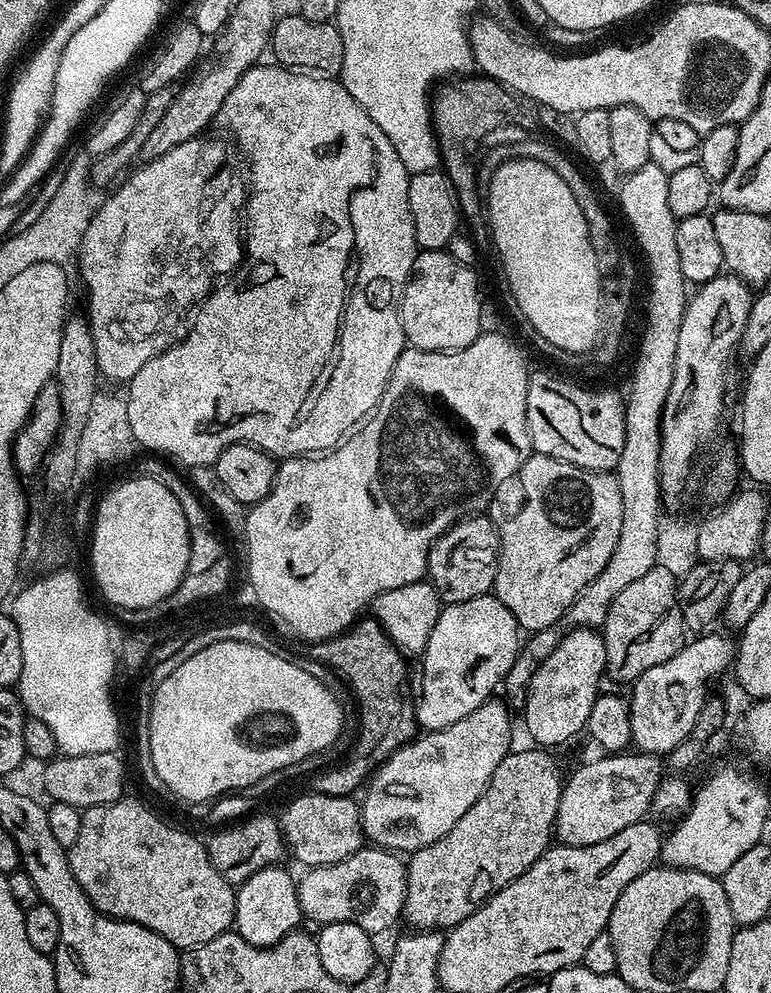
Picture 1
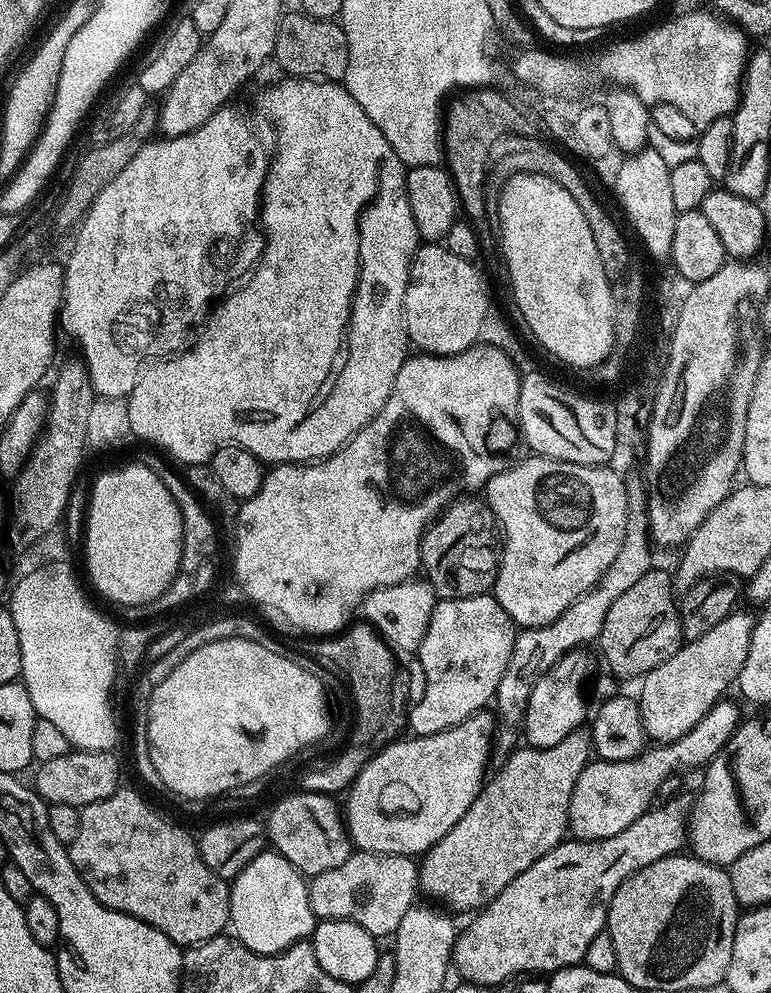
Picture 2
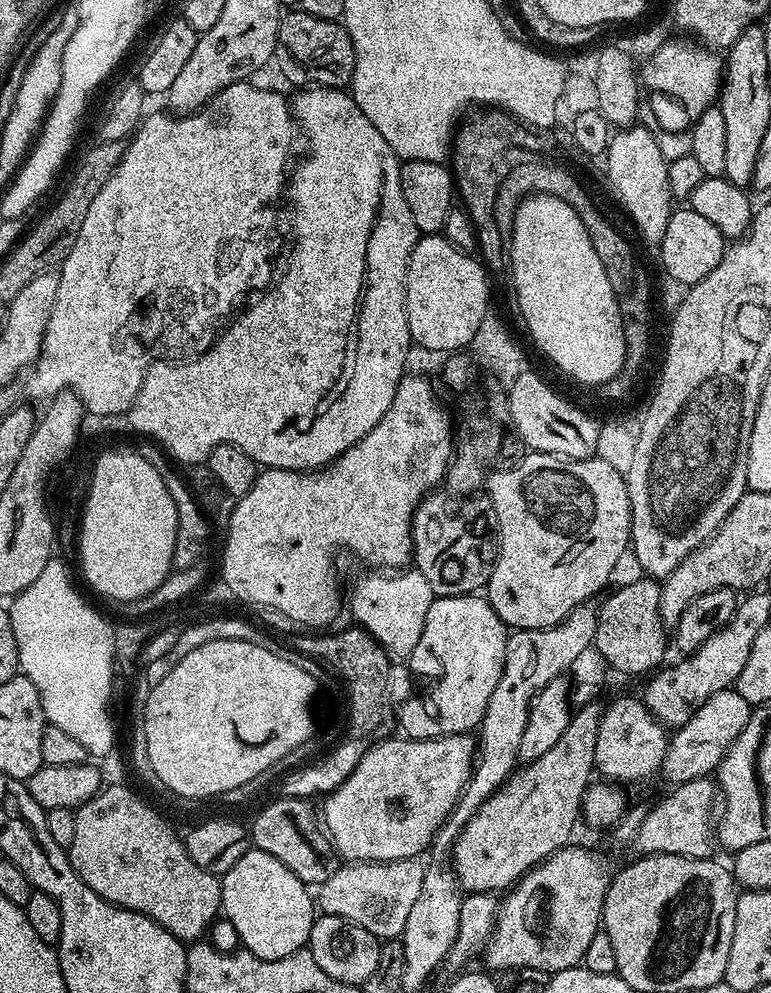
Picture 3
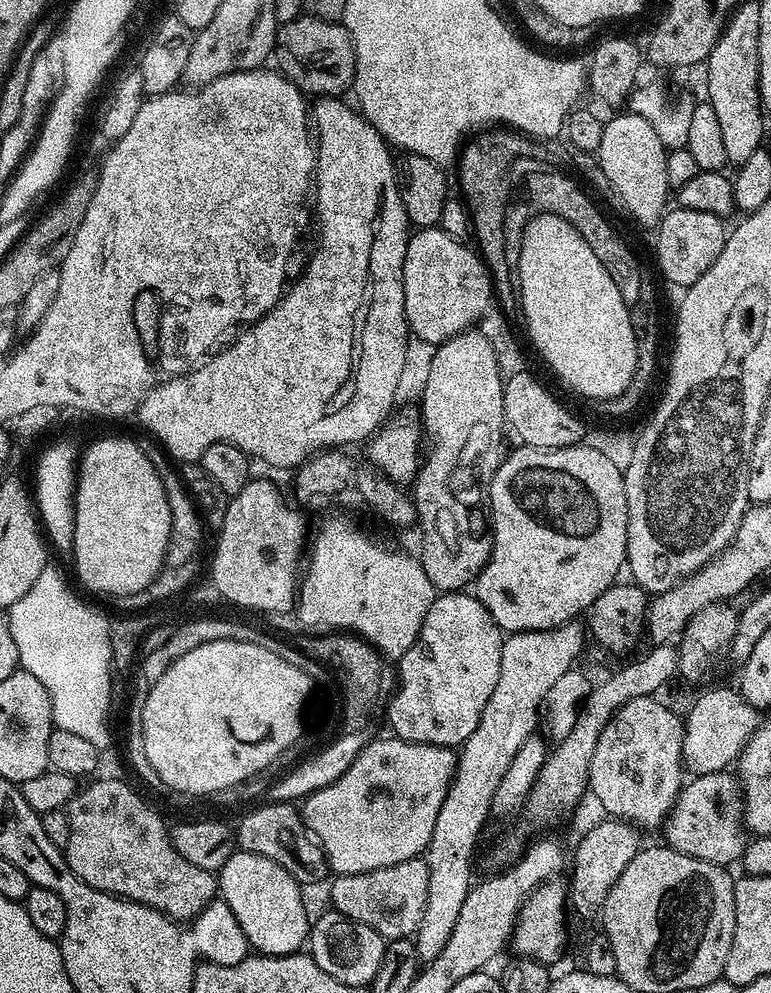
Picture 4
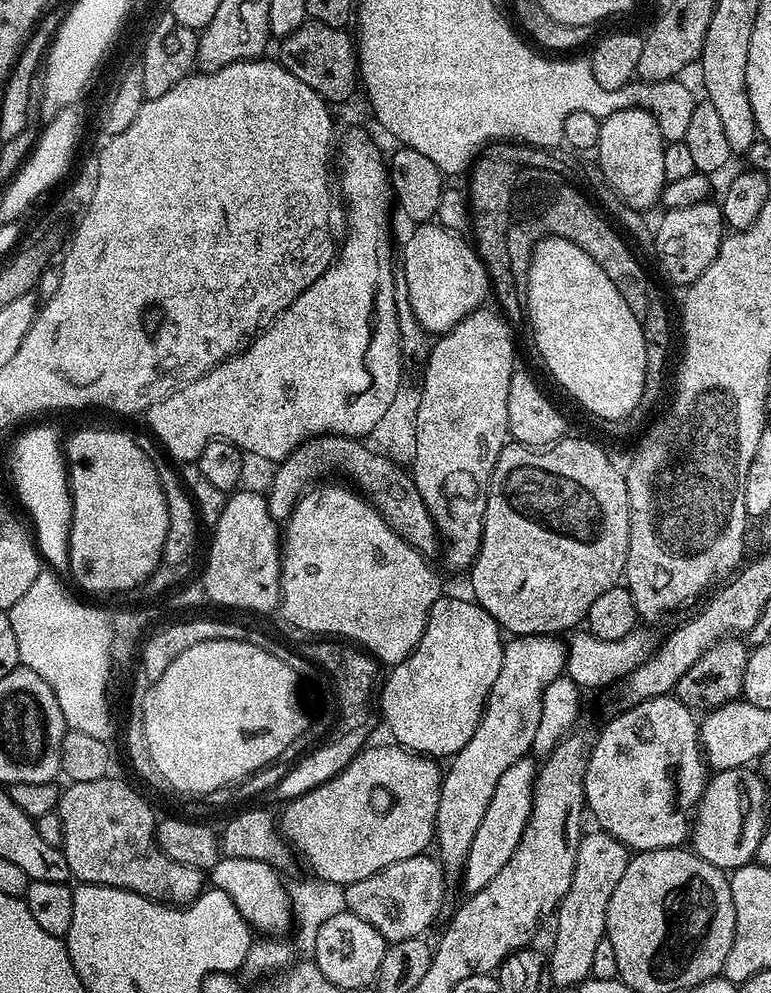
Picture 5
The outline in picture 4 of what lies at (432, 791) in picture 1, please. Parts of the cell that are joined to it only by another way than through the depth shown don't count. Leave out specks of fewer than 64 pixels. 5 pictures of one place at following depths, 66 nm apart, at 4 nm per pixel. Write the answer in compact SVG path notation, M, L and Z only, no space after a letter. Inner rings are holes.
M399 738L387 739L369 741L337 781L302 800L304 824L324 851L329 869L336 876L394 866L427 853L430 834L434 834L434 818L438 818L438 810L442 810L442 802L456 772L457 753L442 746L411 744L409 740Z

